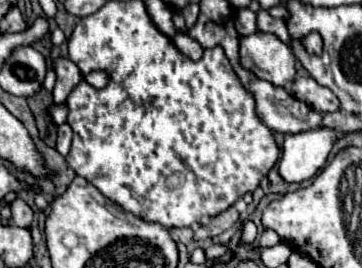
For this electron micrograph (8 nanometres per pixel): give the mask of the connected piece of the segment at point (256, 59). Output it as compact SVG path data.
M256 31L240 39L240 63L256 77L284 87L296 77L296 59L288 45L270 33Z

